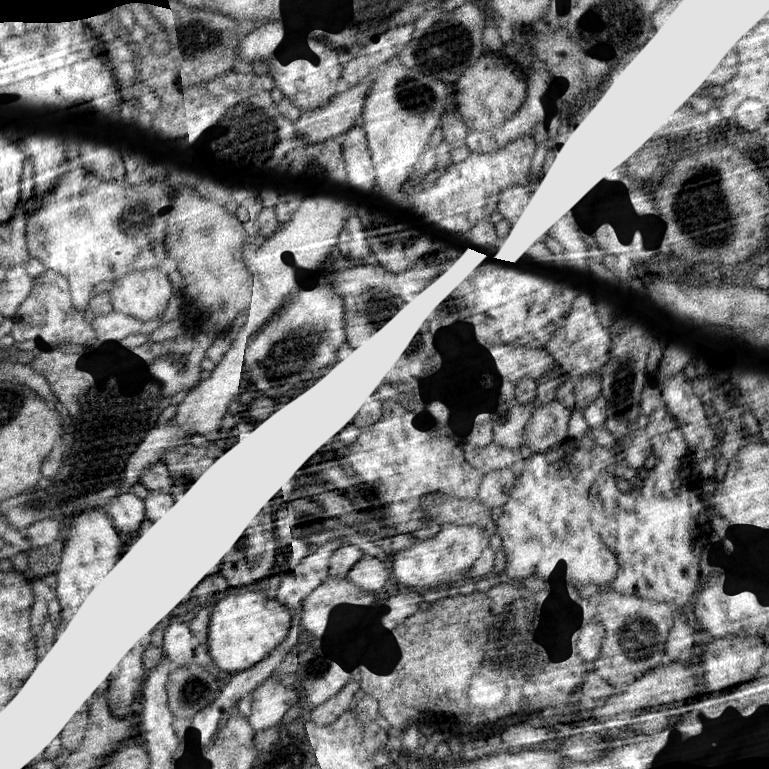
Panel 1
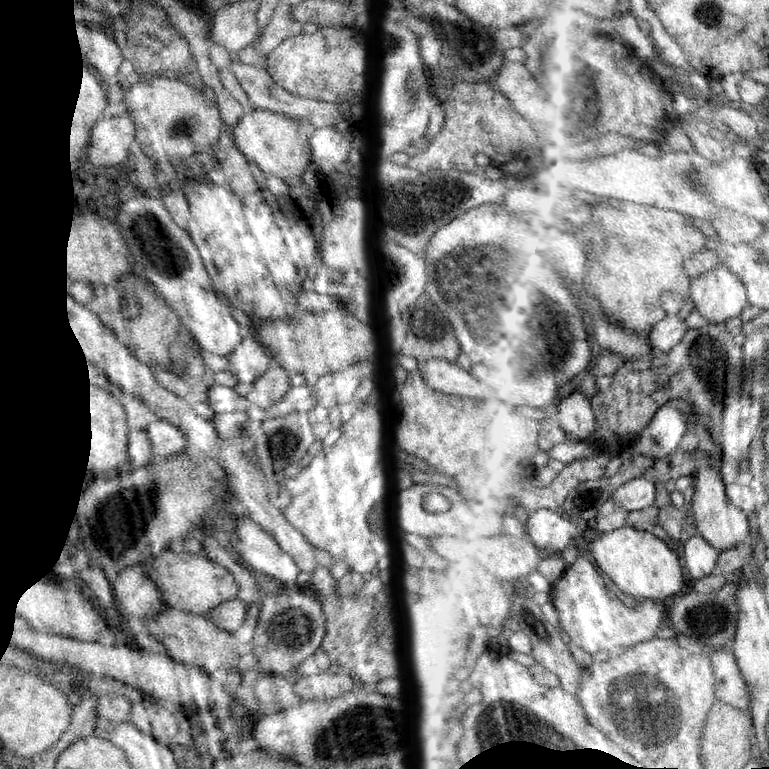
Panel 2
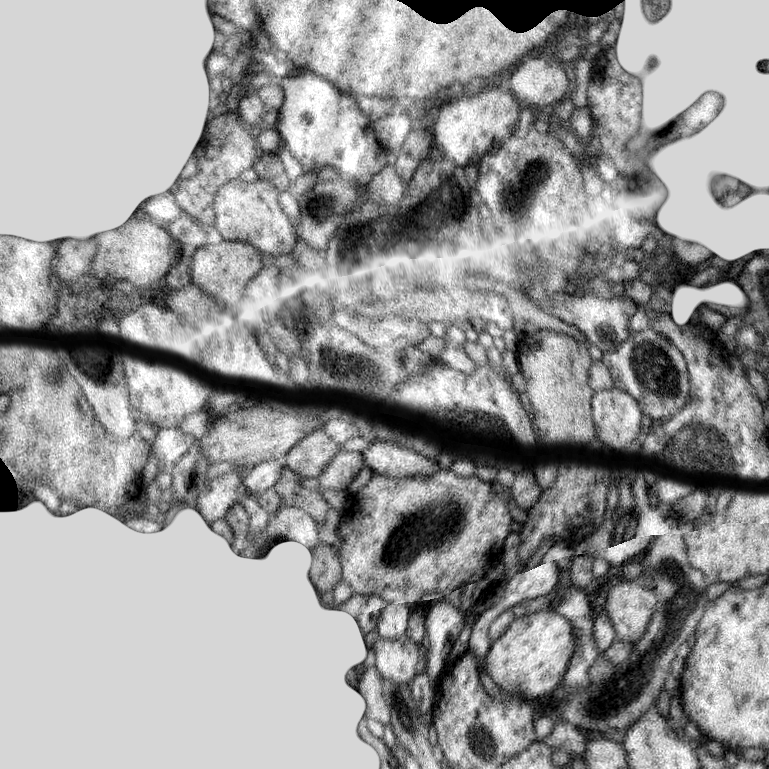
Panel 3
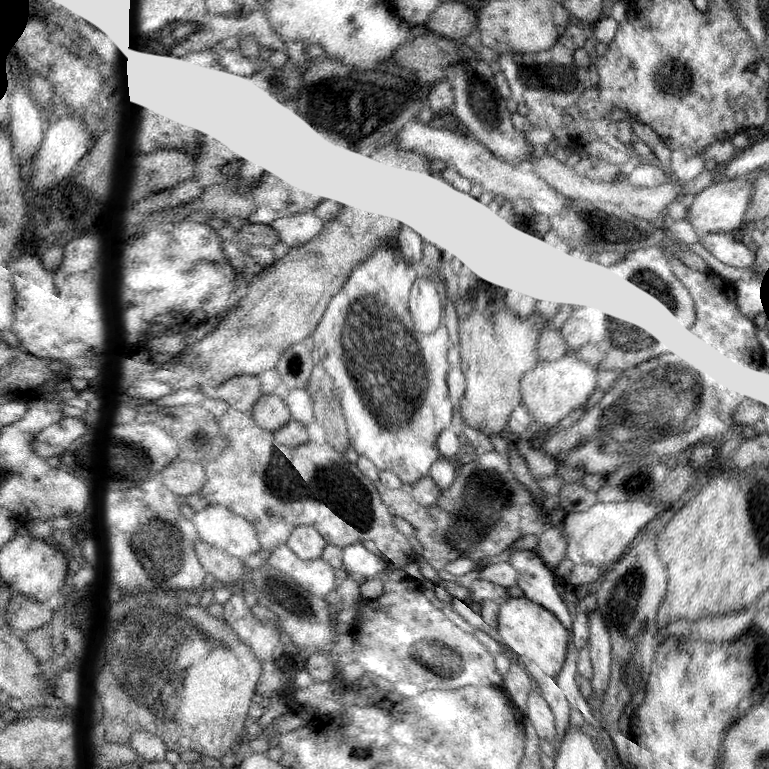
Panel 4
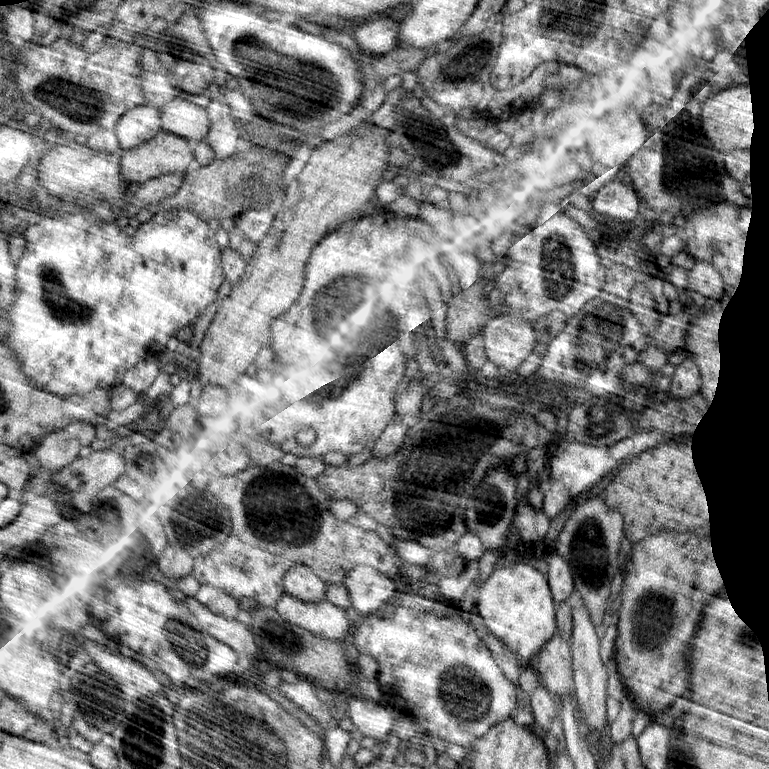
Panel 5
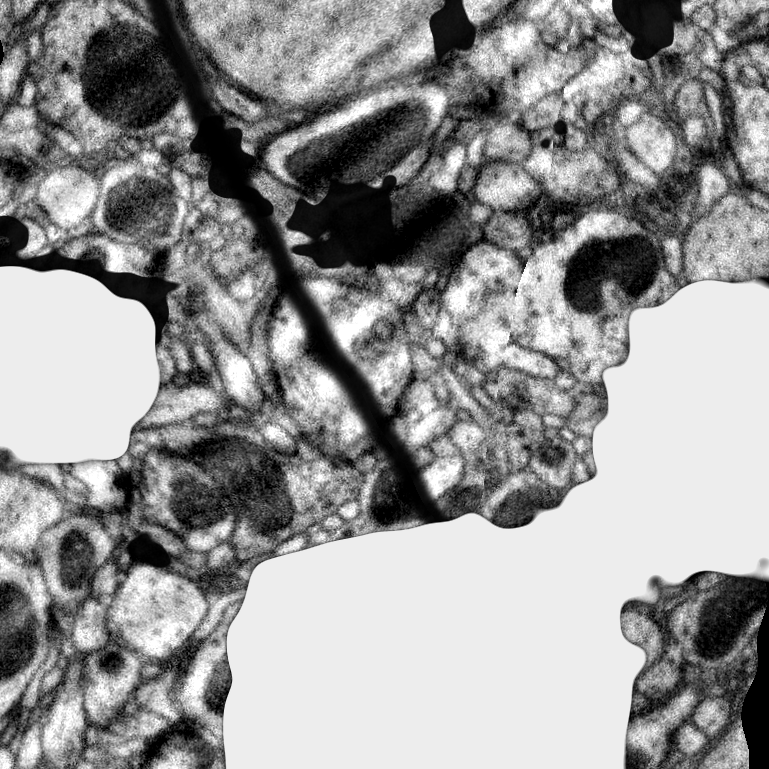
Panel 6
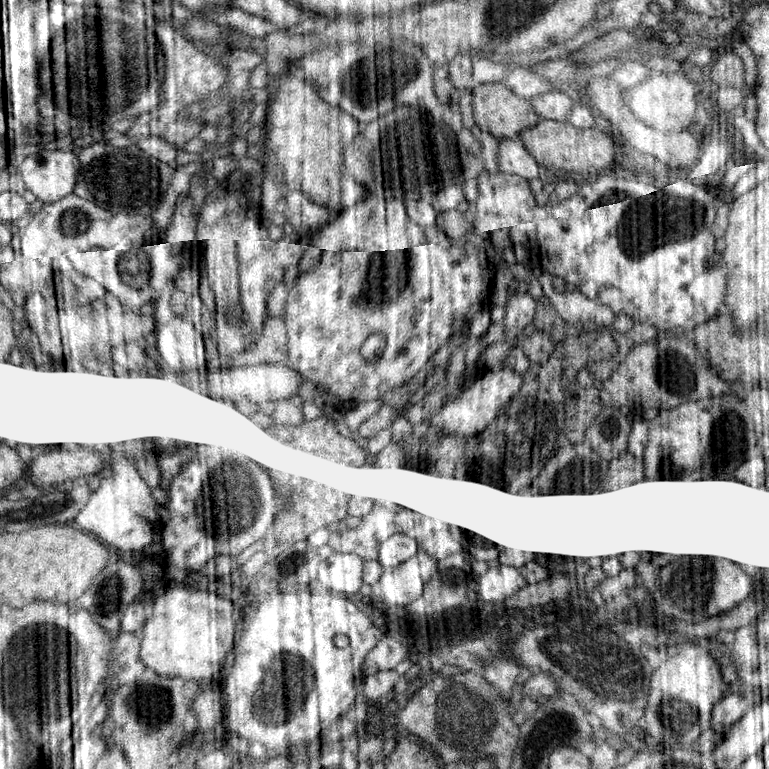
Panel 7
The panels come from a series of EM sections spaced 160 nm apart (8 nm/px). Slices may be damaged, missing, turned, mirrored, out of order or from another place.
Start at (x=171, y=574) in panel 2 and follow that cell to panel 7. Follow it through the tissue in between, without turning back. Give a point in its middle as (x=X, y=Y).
(x=681, y=693)

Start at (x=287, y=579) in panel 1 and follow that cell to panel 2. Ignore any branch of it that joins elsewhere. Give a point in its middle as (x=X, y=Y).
(x=550, y=531)

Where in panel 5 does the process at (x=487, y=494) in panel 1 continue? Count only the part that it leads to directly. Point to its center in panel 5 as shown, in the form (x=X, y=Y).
(x=176, y=563)

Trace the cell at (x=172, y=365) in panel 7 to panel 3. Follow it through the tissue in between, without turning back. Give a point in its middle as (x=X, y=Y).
(x=615, y=418)

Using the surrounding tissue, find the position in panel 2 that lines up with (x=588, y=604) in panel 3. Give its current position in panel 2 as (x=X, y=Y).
(x=682, y=526)

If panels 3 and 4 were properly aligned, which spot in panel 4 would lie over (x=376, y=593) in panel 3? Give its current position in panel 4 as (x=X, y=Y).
(x=253, y=511)

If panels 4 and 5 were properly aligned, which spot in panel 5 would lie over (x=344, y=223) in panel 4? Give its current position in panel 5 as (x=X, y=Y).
(x=304, y=214)

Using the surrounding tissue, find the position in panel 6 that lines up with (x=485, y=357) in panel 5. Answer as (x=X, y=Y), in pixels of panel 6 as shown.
(x=175, y=374)

